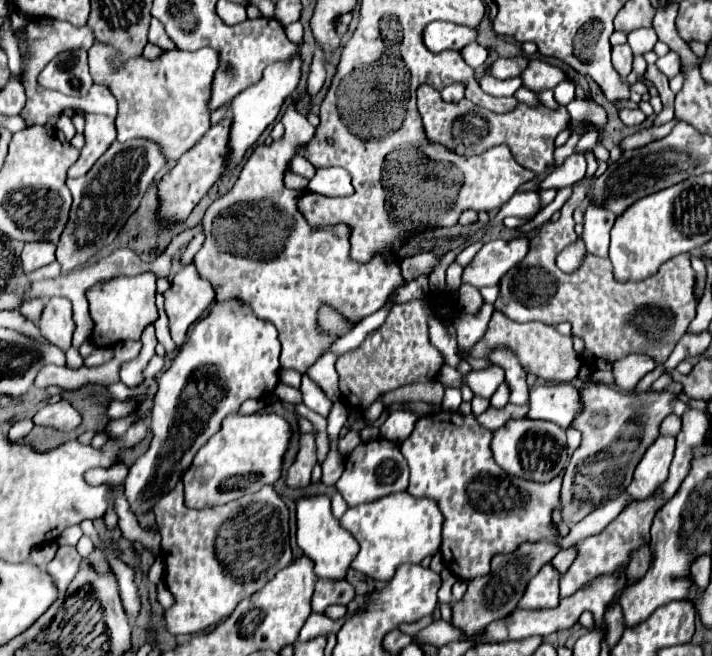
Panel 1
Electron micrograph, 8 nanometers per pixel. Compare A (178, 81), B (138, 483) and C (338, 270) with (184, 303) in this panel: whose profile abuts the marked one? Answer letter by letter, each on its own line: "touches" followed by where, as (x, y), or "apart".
A: apart
B: touches (186, 335)
C: touches (205, 279)

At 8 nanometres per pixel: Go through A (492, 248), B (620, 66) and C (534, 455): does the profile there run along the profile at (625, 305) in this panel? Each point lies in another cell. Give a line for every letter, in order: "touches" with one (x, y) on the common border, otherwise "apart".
A: touches (519, 262)
B: apart
C: apart

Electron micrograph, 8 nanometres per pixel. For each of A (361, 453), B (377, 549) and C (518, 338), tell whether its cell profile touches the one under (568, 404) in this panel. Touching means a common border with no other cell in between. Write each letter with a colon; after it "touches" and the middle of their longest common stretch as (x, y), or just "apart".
A: apart
B: apart
C: touches (556, 382)

